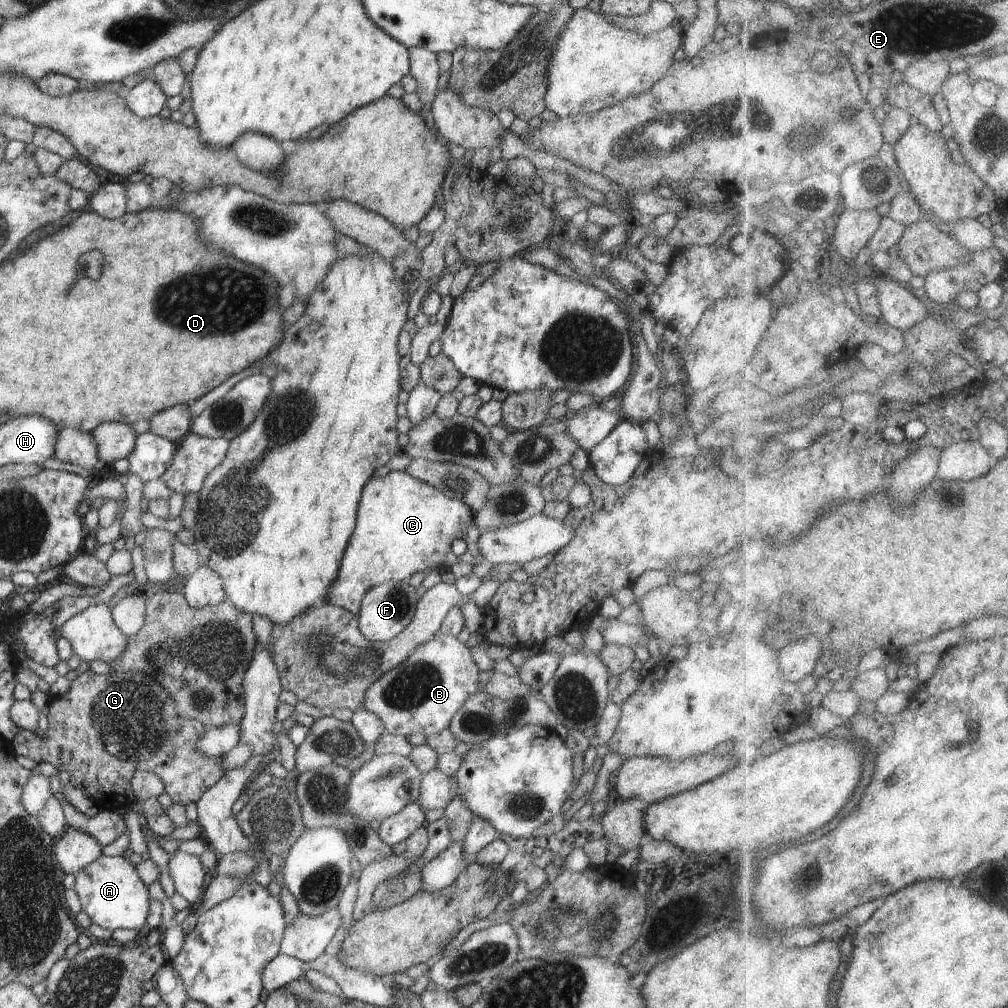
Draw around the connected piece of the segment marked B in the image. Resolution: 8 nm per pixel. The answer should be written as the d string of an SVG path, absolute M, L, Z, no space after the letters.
M437 633L428 642L420 644L404 662L382 674L366 690L360 710L376 714L384 724L385 733L430 737L447 730L458 708L480 692L478 673L468 646L456 636Z

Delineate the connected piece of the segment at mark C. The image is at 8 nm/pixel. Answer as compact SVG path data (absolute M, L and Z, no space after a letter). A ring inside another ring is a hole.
M391 471L384 478L371 478L363 489L356 513L355 530L342 556L338 576L328 588L326 603L344 608L357 616L364 594L374 586L386 582L408 582L417 572L428 574L432 570L440 571L460 562L468 563L472 567L478 566L483 562L477 546L482 533L474 524L473 514L463 501L448 497L431 485L409 476L405 471ZM456 539L463 540L467 545L462 556L456 556L452 551L452 543Z

